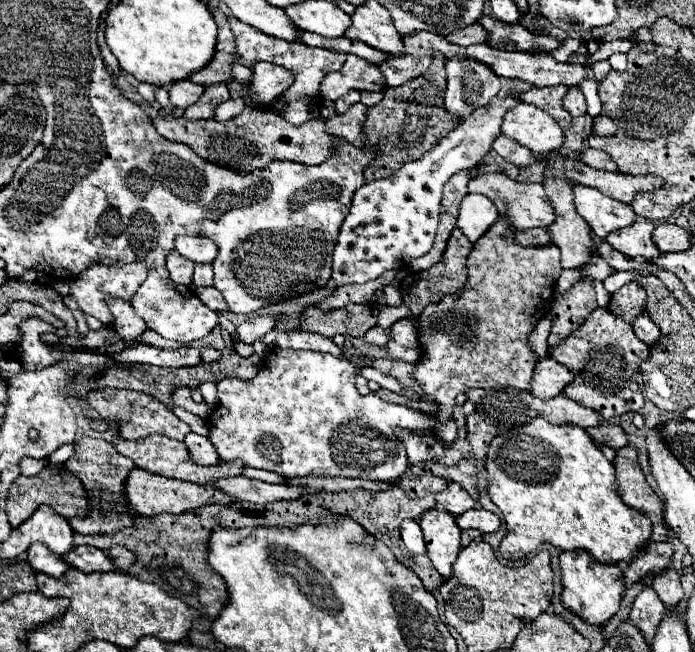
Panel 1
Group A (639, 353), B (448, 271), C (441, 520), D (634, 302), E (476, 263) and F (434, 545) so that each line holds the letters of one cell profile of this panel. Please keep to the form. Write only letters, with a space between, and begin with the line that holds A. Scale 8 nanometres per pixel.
A
B
C F
D
E

